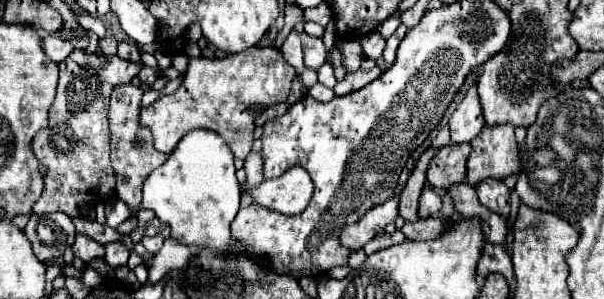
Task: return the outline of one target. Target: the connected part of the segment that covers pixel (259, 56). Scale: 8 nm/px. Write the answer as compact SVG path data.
M248 48L228 58L190 58L182 86L174 94L162 96L148 108L142 108L140 124L152 130L154 146L160 152L172 152L190 130L206 128L218 132L234 156L244 160L252 150L256 128L256 116L250 114L250 106L262 104L270 108L286 102L294 74L294 66L276 48Z

